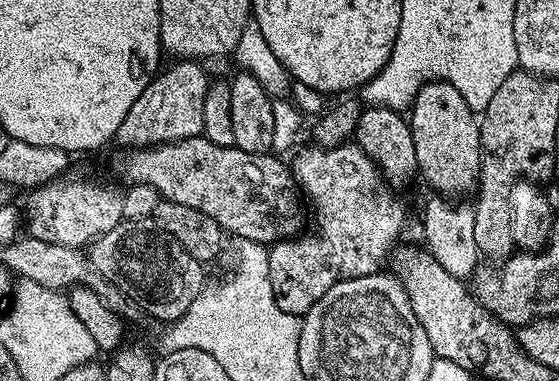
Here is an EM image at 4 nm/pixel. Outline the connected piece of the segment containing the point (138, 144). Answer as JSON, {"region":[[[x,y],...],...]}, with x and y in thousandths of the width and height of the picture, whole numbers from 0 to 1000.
{"region":[[[318,155],[304,178],[284,184],[275,210],[243,255],[243,276],[229,286],[229,307],[215,328],[208,365],[209,373],[227,375],[233,391],[252,391],[256,386],[283,386],[288,375],[313,375],[324,365],[342,365],[361,354],[365,339],[365,244],[372,226],[369,186],[360,163],[345,155]]]}

